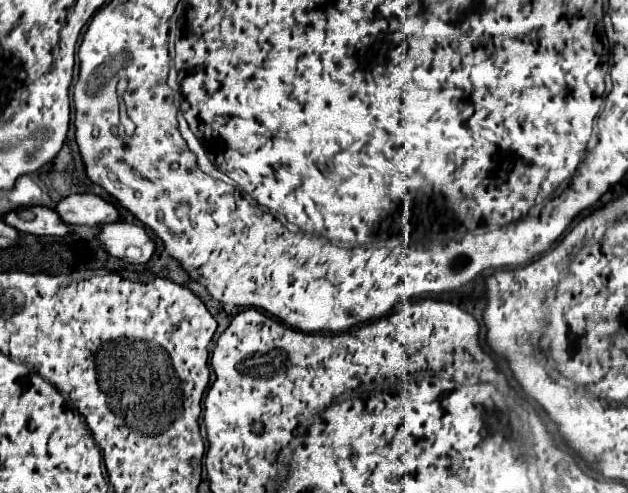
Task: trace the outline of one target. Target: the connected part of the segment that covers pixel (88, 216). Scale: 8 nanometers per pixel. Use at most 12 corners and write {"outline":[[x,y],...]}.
{"outline":[[68,195],[56,207],[68,225],[108,225],[118,209],[98,195]]}

